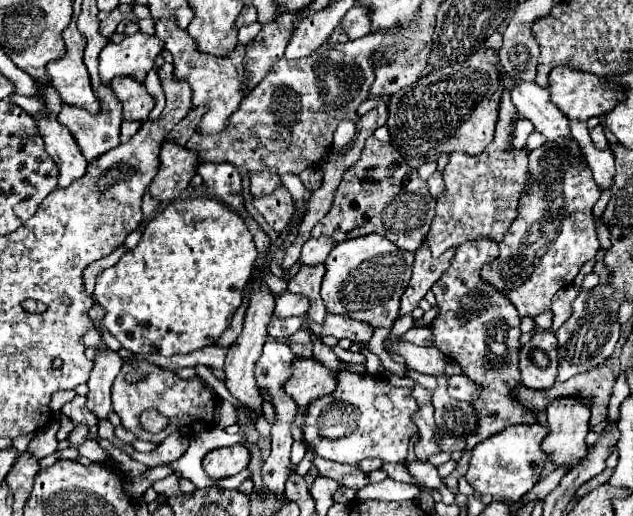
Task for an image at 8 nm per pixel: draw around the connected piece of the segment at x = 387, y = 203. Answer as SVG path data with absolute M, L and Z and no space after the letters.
M371 136L365 142L359 162L345 170L331 210L311 230L311 236L329 236L337 244L357 236L381 234L395 246L415 252L425 240L433 218L435 198L429 194L427 184L417 176L417 170L409 168L391 144L383 144Z

